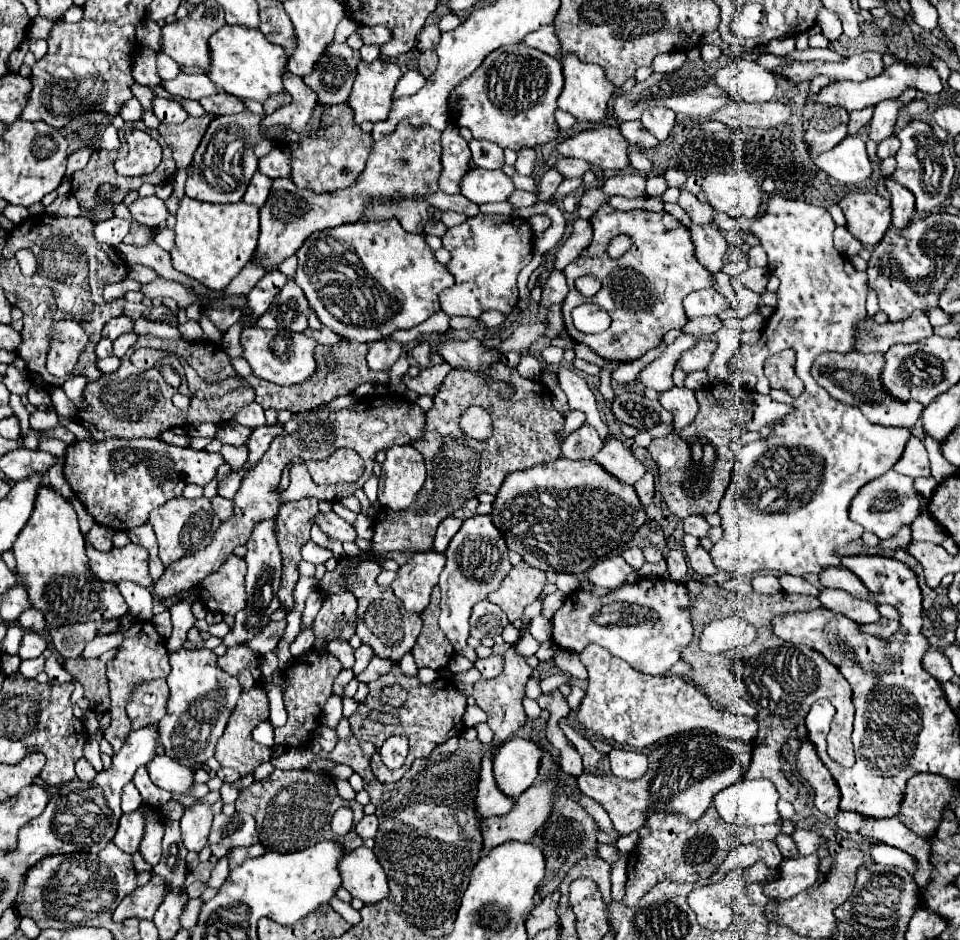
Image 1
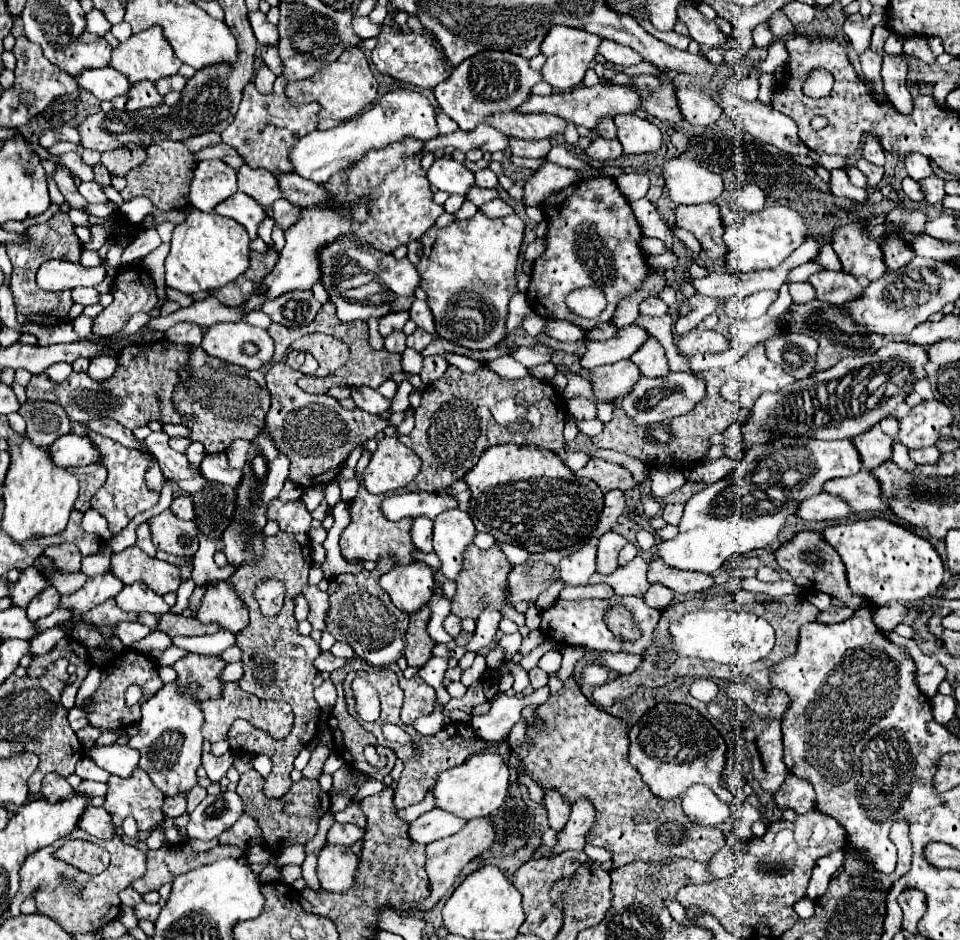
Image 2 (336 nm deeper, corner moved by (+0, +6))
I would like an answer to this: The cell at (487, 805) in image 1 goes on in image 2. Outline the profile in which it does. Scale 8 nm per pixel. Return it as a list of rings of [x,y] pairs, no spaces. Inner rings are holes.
[[[432,808],[430,812],[422,814],[410,824],[410,838],[418,844],[430,844],[434,840],[442,840],[450,834],[456,834],[466,824],[468,820],[458,818],[452,812],[446,812],[442,808]]]

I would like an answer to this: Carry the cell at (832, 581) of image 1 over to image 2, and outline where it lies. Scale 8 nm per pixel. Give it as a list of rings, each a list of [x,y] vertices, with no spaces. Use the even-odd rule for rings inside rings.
[[[800,532],[794,540],[790,540],[788,544],[784,544],[776,552],[776,562],[804,590],[808,590],[808,592],[812,592],[812,590],[826,592],[832,598],[840,600],[844,606],[852,608],[852,610],[858,610],[862,606],[862,598],[858,594],[852,594],[852,590],[848,588],[846,570],[844,570],[844,562],[840,558],[840,554],[822,538],[822,534],[816,534],[816,532]]]

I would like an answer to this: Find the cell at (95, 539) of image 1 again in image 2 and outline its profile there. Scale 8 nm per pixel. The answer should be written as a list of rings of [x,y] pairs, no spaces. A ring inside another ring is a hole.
[[[64,542],[64,544],[58,544],[58,546],[48,546],[44,554],[54,558],[56,568],[62,570],[62,572],[78,572],[80,570],[82,554],[70,542]]]

